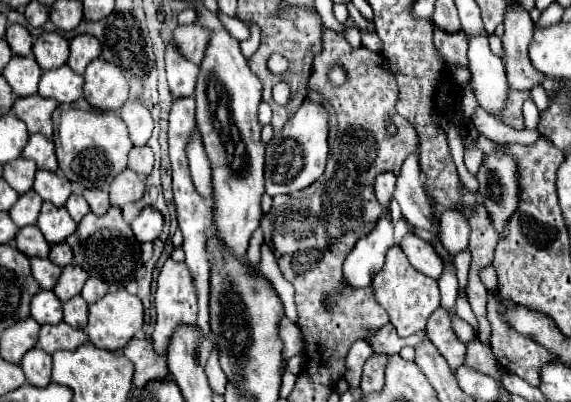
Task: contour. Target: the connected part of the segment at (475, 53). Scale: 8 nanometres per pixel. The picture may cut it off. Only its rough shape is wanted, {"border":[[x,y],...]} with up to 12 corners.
{"border":[[486,35],[468,37],[478,105],[500,119],[508,99],[504,63]]}

